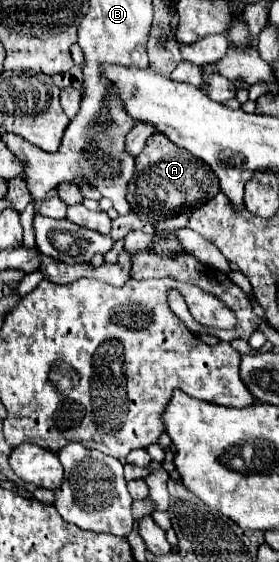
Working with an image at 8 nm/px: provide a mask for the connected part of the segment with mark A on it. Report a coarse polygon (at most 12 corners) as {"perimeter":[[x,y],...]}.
{"perimeter":[[161,133],[135,157],[131,209],[149,223],[221,189],[213,169]]}

